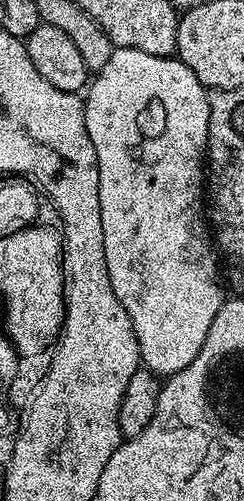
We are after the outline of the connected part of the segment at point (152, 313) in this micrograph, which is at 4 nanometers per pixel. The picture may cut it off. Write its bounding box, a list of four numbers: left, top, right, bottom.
[84,47,226,377]

